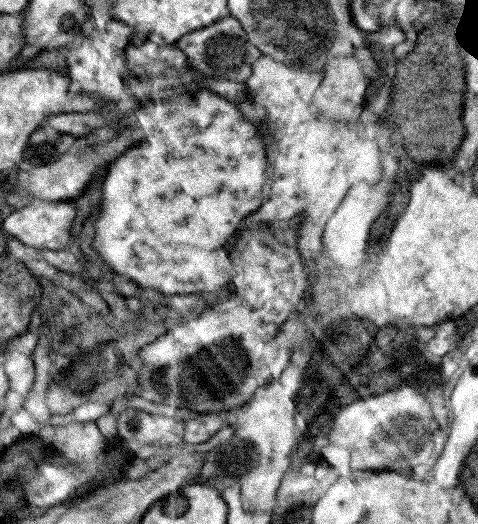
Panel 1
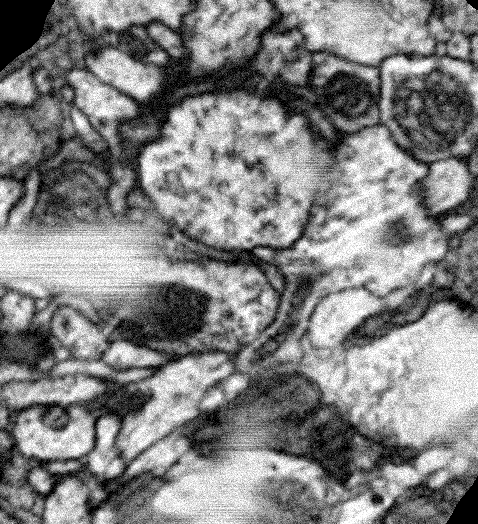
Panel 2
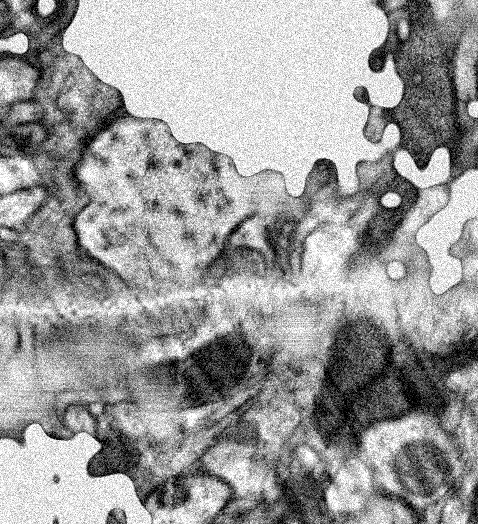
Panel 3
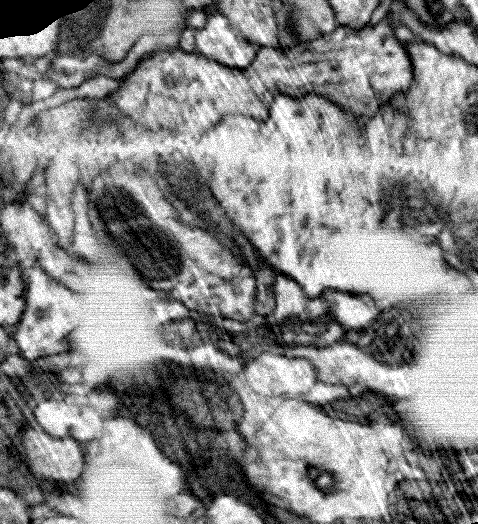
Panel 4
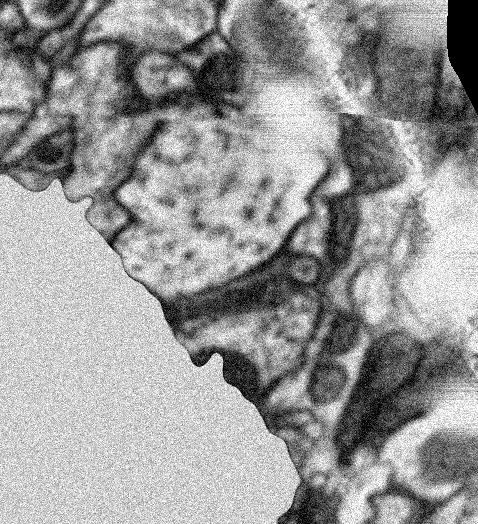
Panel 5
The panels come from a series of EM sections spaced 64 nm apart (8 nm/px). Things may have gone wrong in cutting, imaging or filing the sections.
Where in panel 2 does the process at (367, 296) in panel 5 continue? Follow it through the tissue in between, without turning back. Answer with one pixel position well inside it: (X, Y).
(339, 314)

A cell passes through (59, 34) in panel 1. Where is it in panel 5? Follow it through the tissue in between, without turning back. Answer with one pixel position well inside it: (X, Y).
(47, 7)

